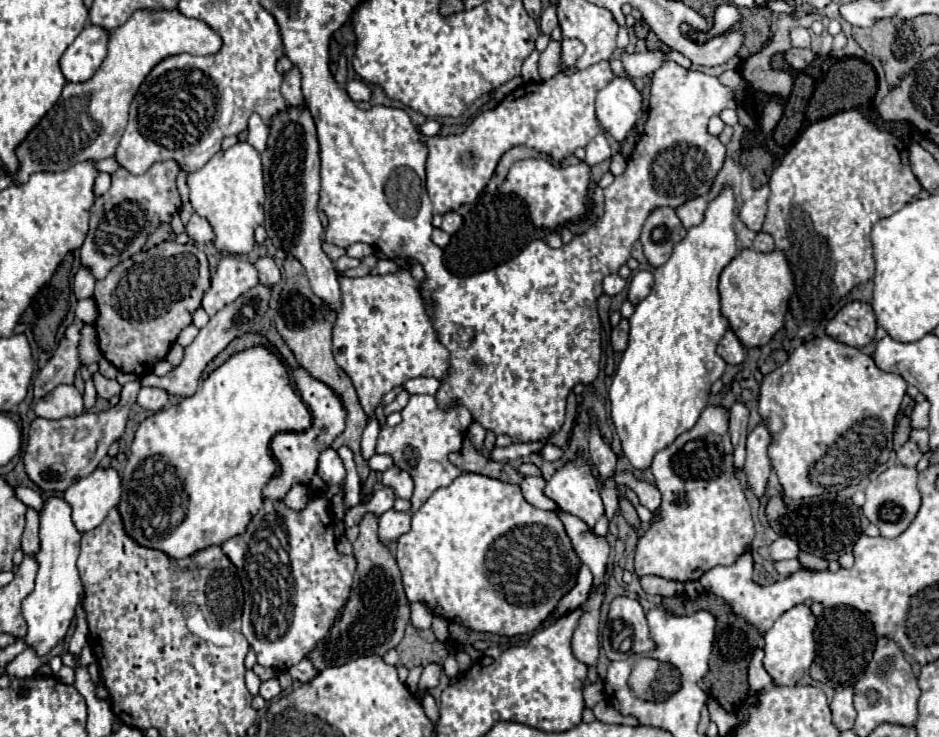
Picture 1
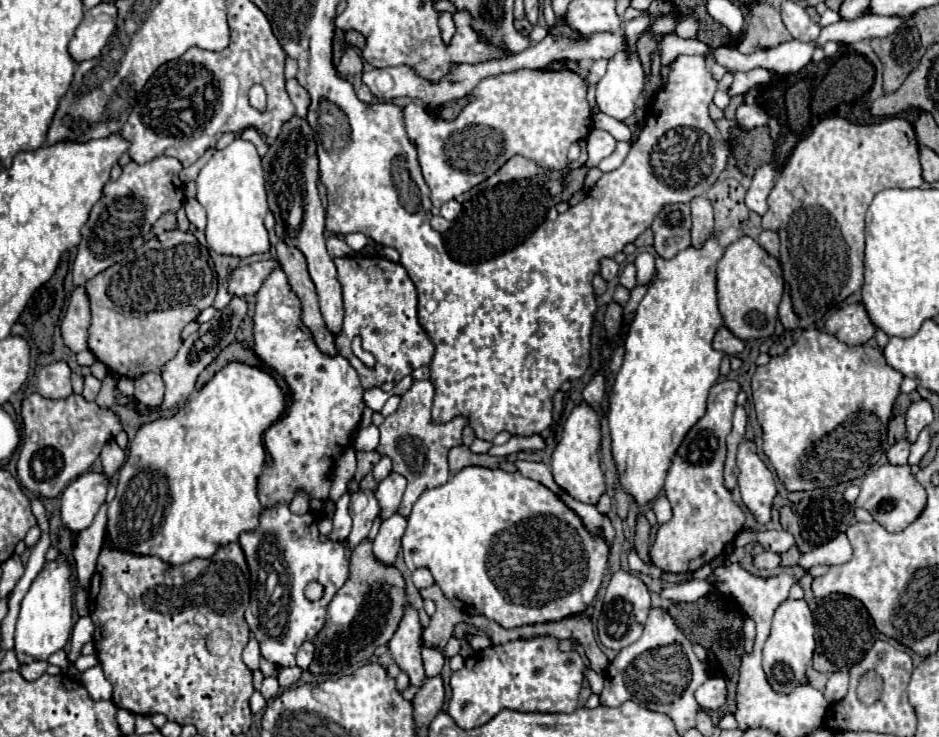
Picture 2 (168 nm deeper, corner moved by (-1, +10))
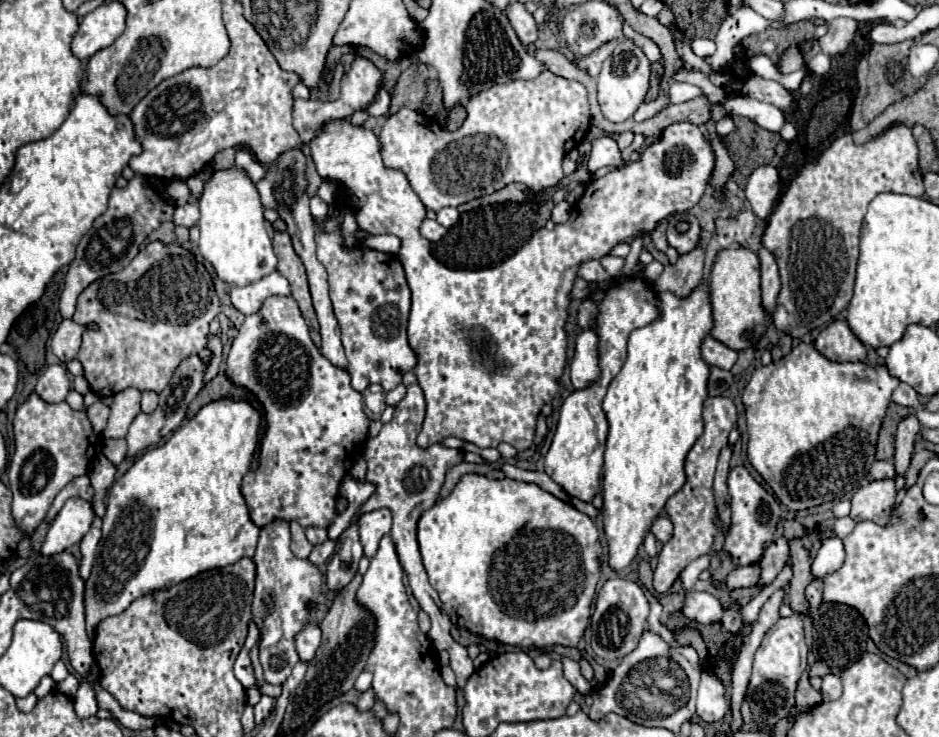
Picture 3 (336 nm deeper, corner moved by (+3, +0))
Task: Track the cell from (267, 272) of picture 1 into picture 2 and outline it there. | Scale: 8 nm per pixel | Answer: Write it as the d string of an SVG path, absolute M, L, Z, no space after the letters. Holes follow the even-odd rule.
M274 268L268 278L264 280L262 288L256 294L256 314L254 314L254 344L252 350L256 356L266 362L272 370L284 376L284 380L290 386L292 404L286 412L286 416L278 422L274 422L264 432L264 446L272 458L272 464L264 468L260 480L258 480L258 496L262 506L272 506L276 502L290 502L294 498L294 492L298 488L306 490L312 498L326 500L330 490L330 480L326 480L328 472L332 470L336 458L350 446L350 434L360 424L362 410L364 410L364 388L360 386L356 370L350 366L350 362L342 356L326 356L318 350L318 346L312 340L312 334L308 330L302 330L300 322L300 300L290 290L286 274L282 268Z

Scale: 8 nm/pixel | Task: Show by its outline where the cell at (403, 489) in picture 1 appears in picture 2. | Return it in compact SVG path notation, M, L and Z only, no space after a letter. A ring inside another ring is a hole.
M390 472L376 488L376 498L380 502L380 516L388 518L392 516L402 500L402 494L406 490L406 478L398 476L398 472Z

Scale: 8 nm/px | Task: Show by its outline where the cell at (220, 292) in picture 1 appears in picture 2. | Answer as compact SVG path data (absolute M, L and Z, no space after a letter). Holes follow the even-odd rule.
M274 260L268 262L252 262L248 266L238 266L232 270L232 278L228 282L228 292L234 296L248 296L248 294L256 294L264 282L264 278L268 276L268 272L272 268L276 268L278 264Z

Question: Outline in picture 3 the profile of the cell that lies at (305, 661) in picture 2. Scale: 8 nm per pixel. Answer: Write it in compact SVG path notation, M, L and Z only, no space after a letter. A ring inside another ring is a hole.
M310 622L304 626L304 630L300 630L300 634L296 636L296 650L298 656L306 662L310 662L314 658L314 652L320 646L320 626L316 622Z

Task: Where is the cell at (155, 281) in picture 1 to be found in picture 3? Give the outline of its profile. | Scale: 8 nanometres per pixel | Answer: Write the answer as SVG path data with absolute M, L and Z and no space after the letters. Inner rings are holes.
M150 242L144 250L136 254L136 258L124 270L116 274L108 274L100 280L94 280L78 296L76 312L72 316L76 324L96 322L100 326L100 330L86 330L82 334L82 348L78 352L78 360L84 366L84 378L88 380L90 390L96 392L100 398L114 396L126 388L136 388L140 392L152 390L160 394L168 386L180 362L186 360L190 354L198 354L202 362L210 364L214 354L208 348L208 334L210 334L208 326L220 312L220 302L210 288L208 294L202 294L204 304L198 308L200 310L198 318L186 324L186 296L196 298L198 294L192 296L192 284L188 284L186 288L186 250L180 244Z

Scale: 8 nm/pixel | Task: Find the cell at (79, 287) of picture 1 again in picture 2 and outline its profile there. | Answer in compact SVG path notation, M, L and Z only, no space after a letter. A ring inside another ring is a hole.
M76 286L62 320L62 338L72 352L88 350L88 328L90 328L90 302L84 286Z

